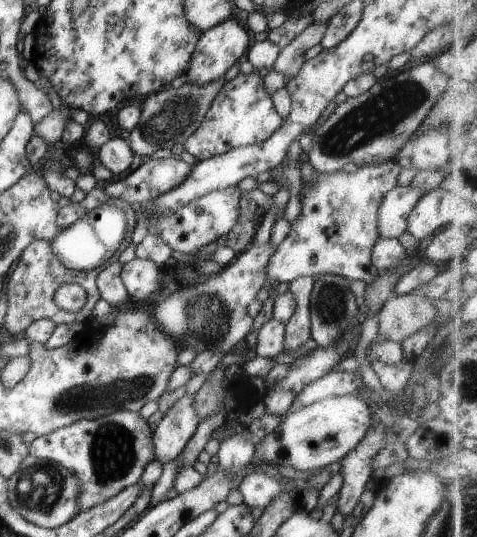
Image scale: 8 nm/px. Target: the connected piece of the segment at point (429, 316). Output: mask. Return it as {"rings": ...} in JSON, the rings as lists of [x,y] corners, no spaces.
{"rings":[[[409,293],[390,296],[375,314],[378,334],[385,340],[402,342],[422,326],[432,324],[436,318],[435,303],[426,296]]]}

